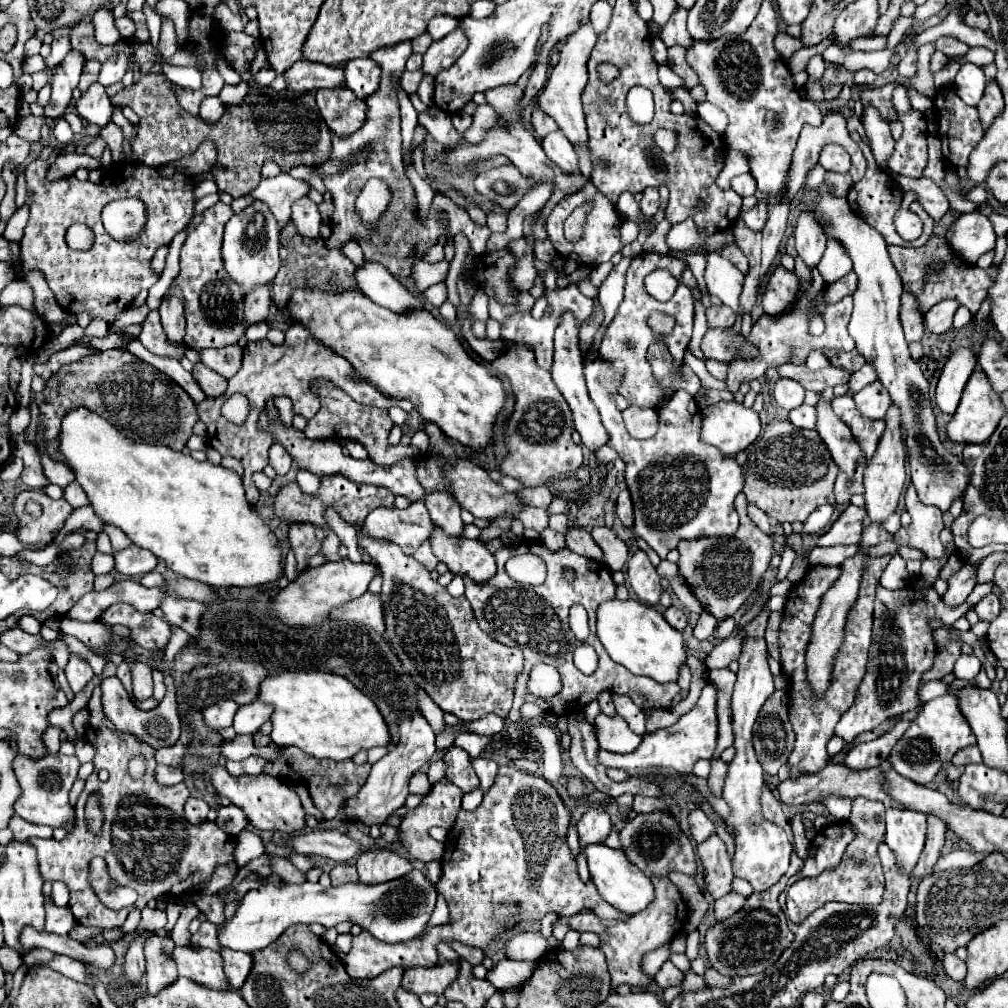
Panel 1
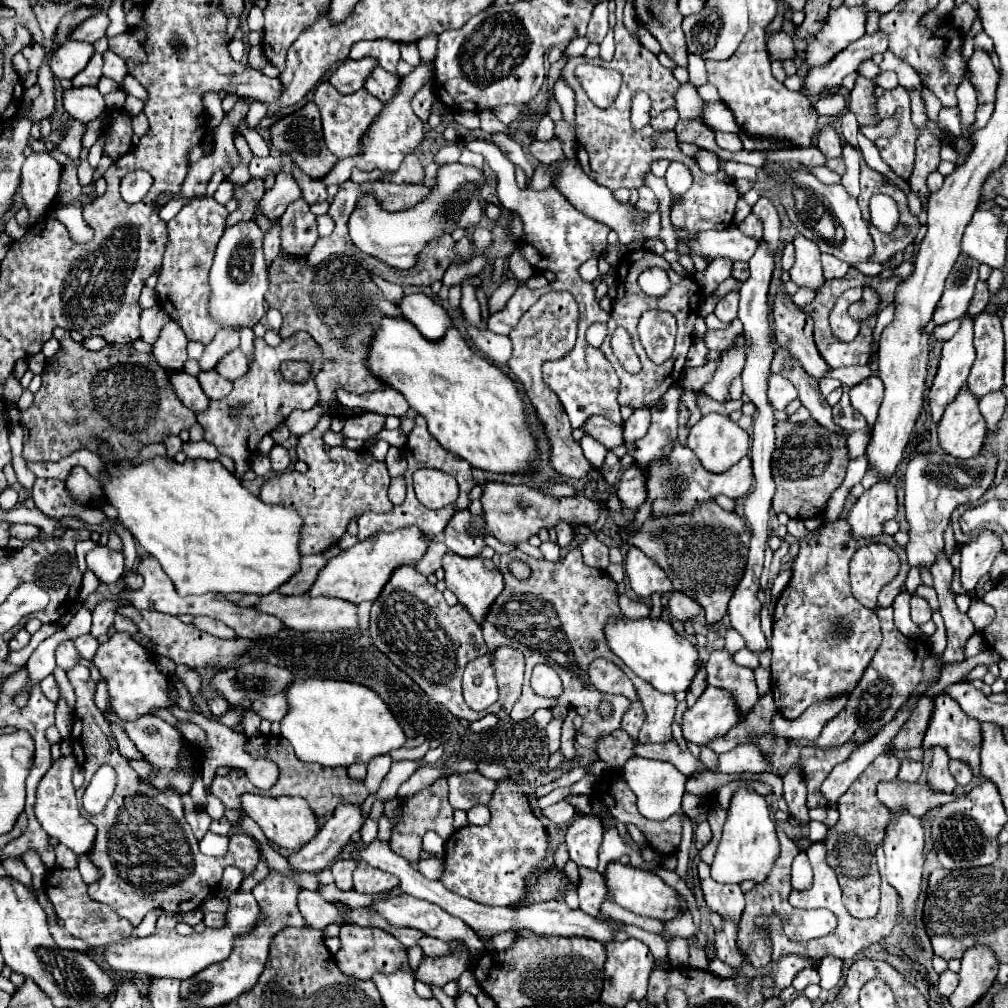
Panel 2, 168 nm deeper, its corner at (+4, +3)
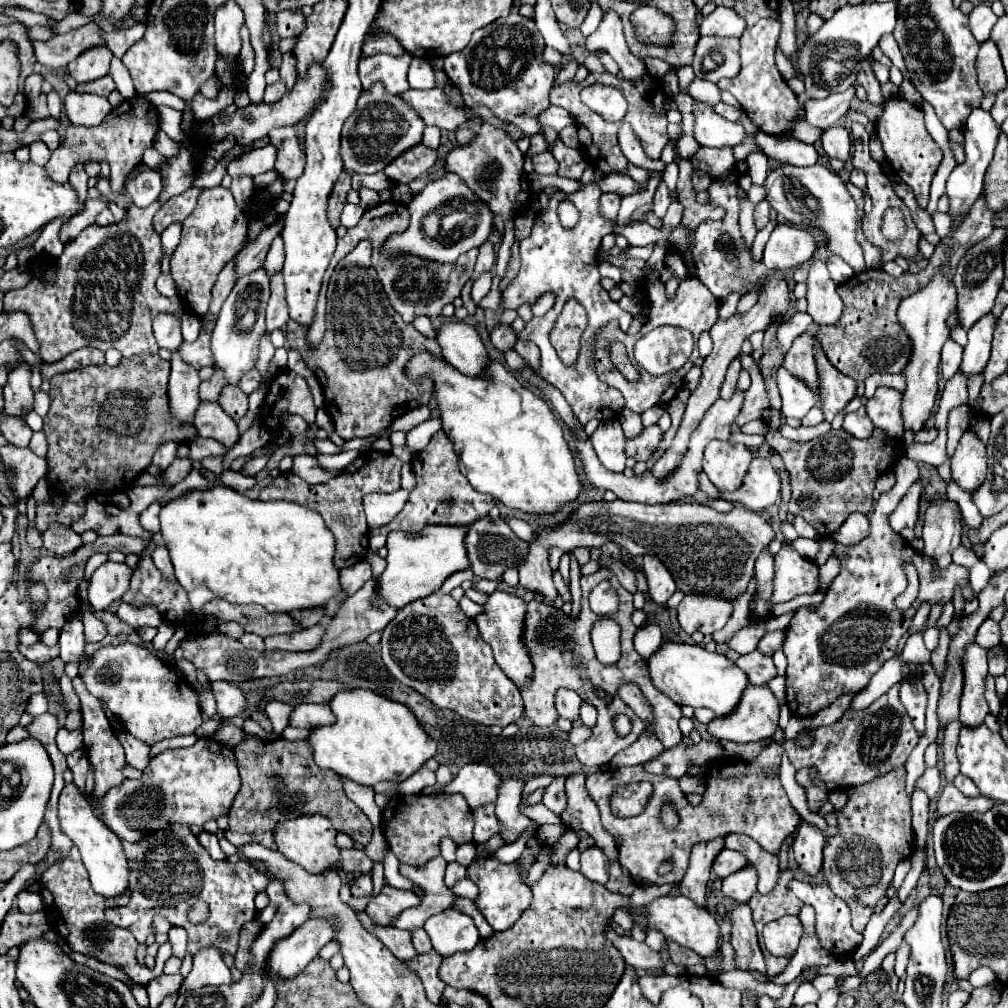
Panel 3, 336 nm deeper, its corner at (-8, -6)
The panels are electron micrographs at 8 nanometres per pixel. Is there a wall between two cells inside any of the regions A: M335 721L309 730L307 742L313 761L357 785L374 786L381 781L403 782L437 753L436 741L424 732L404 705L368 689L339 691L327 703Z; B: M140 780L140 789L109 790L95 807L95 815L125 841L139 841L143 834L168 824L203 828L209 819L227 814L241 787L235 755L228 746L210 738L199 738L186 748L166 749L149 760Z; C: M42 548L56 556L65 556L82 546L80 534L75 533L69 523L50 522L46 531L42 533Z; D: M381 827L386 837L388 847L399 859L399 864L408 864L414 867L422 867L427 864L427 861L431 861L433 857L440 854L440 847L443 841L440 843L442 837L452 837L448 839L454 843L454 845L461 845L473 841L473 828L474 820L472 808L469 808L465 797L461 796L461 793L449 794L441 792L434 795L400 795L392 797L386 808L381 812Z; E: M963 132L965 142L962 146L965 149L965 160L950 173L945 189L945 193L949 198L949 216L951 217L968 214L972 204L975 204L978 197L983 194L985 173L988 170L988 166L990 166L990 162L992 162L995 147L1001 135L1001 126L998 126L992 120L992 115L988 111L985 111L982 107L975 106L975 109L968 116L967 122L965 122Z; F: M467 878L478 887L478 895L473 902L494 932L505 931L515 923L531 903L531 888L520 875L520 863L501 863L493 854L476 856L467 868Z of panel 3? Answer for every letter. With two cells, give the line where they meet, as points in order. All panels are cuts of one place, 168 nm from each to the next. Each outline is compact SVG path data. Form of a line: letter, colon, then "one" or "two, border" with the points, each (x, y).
A: one
B: one
C: one
D: one
E: one
F: one

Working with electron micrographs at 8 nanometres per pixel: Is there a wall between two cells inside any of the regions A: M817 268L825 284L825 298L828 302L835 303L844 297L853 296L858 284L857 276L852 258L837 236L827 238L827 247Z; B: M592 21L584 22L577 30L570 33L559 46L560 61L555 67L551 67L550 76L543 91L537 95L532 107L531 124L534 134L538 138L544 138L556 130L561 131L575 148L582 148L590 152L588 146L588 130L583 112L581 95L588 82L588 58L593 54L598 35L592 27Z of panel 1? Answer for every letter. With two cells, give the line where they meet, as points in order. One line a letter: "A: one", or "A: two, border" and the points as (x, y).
A: two, border (853, 270), (850, 270), (841, 278), (829, 283), (825, 287)
B: two, border (536, 98), (539, 106), (551, 117), (558, 129)

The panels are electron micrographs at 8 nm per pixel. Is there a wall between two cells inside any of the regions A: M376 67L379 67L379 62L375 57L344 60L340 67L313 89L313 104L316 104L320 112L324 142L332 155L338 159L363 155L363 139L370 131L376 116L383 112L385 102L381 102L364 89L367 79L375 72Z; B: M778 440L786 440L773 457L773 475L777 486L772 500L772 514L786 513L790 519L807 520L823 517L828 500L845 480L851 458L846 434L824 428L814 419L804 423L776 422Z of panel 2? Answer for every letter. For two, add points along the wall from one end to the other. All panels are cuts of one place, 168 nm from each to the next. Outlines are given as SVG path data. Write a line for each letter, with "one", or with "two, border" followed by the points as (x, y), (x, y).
A: two, border (325, 80), (329, 81), (344, 94), (352, 93), (363, 87)
B: one

